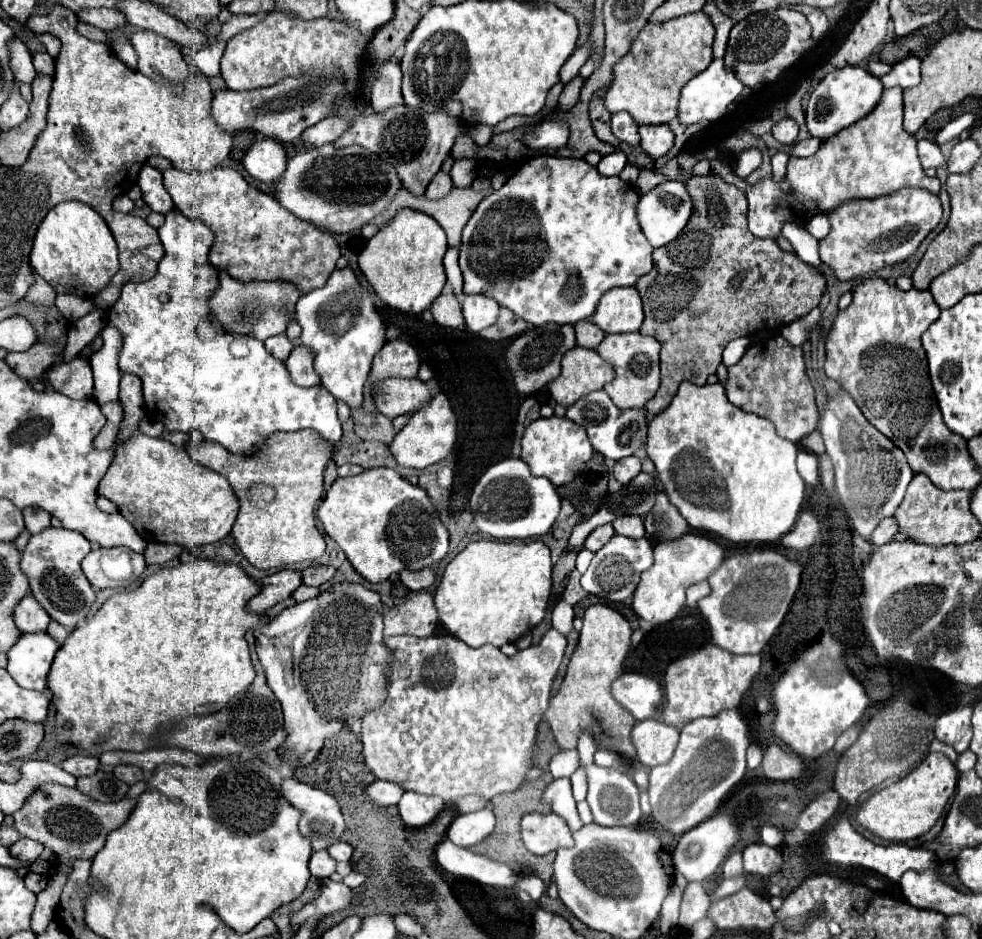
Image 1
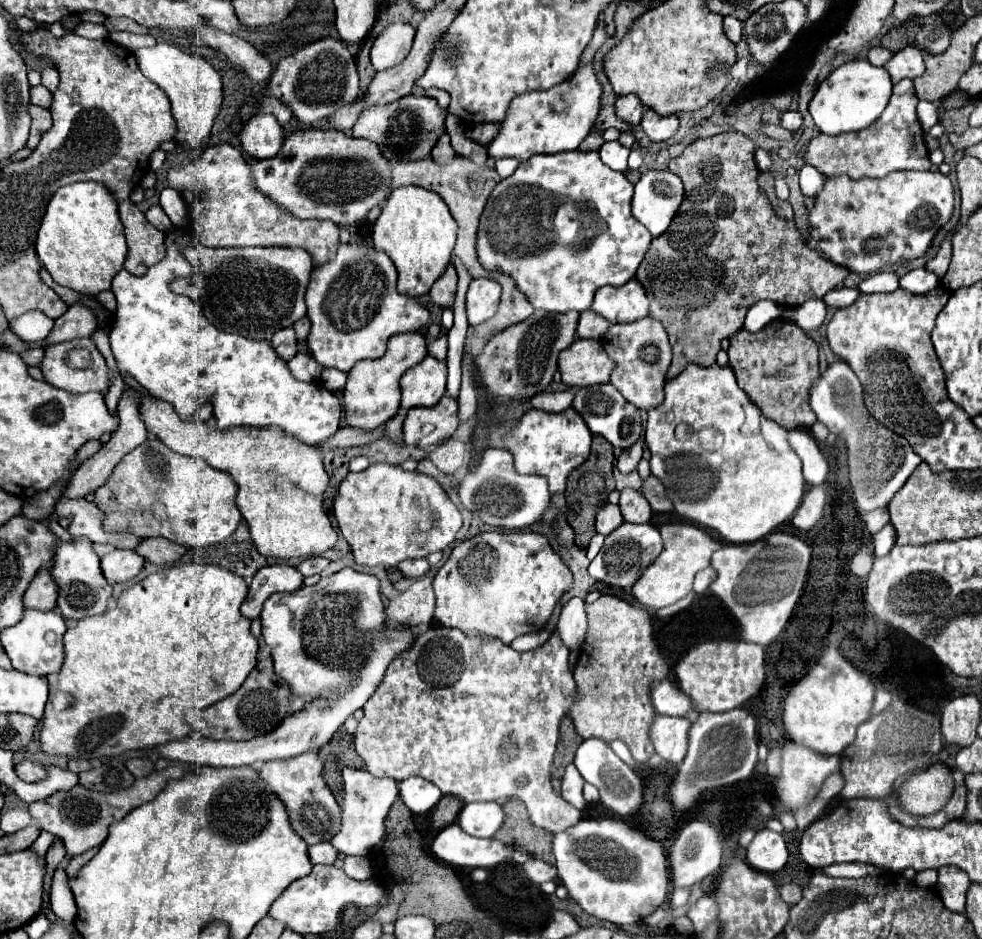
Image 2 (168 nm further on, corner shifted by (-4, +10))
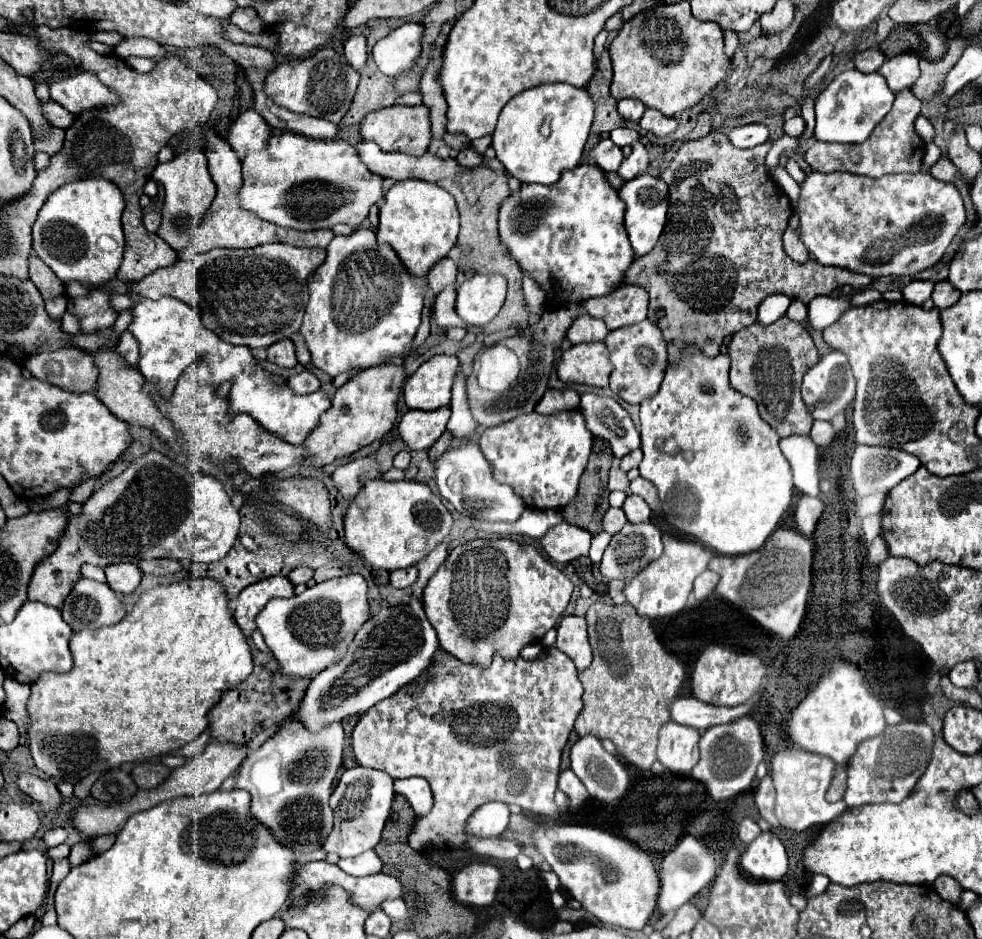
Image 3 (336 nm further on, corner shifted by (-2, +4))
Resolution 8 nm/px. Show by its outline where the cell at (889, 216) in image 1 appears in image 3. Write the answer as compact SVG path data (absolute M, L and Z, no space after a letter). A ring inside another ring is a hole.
M810 172L800 184L796 214L800 218L800 240L820 264L840 266L872 278L912 276L934 266L944 256L958 230L966 224L964 202L956 186L932 178L928 172L890 174L882 178L868 178L850 172Z

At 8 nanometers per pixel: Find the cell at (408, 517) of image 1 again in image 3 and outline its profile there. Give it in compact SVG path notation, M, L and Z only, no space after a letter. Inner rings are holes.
M366 480L364 490L352 502L354 504L350 504L344 512L344 540L348 548L352 548L356 554L360 552L362 560L368 562L372 568L382 568L388 572L408 568L422 560L420 552L408 550L410 538L426 538L428 550L432 550L450 534L454 522L452 514L446 510L442 500L436 494L432 494L432 490L426 484L412 480Z

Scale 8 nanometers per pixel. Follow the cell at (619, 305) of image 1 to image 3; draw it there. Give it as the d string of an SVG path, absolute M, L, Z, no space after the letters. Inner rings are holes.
M622 284L616 292L610 292L608 296L586 300L582 308L586 308L590 316L604 320L610 330L616 330L642 322L646 318L648 292L642 286Z

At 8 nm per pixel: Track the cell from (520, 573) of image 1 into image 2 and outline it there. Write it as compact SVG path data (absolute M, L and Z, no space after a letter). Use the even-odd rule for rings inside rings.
M484 532L456 544L450 558L438 570L434 578L434 618L446 628L496 636L510 644L522 634L540 632L570 584L570 570L544 534Z

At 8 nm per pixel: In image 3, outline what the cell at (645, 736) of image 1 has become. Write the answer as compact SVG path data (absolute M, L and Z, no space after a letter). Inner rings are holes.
M668 722L660 728L658 760L676 774L690 774L700 760L700 732L690 726Z

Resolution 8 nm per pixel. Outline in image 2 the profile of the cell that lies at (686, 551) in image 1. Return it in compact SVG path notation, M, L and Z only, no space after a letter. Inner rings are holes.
M676 522L676 524L664 524L660 528L662 532L662 554L644 570L640 580L634 584L632 594L636 600L646 606L646 608L664 608L670 604L676 604L678 600L686 598L692 592L692 582L698 570L710 566L710 556L722 546L722 542L714 540L706 530L686 524L686 522Z

